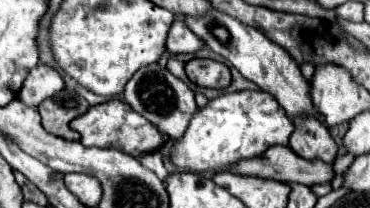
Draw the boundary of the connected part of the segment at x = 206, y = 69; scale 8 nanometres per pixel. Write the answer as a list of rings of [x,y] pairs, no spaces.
[[[194,58],[186,62],[186,74],[194,84],[202,88],[228,88],[230,86],[230,70],[224,62]]]

